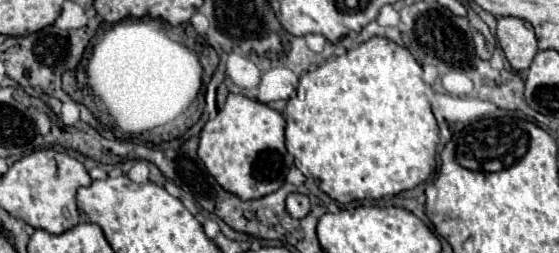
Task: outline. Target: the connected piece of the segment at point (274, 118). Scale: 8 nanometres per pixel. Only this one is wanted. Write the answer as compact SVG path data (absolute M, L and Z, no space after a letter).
M230 94L226 100L226 106L218 110L216 118L210 118L202 132L200 132L200 146L198 156L204 162L206 170L216 178L216 182L230 194L238 196L240 200L252 200L262 198L266 194L276 192L286 178L288 166L292 166L292 158L286 152L284 144L284 118L276 110L268 108L266 104L260 104L258 100L250 100L242 94Z

